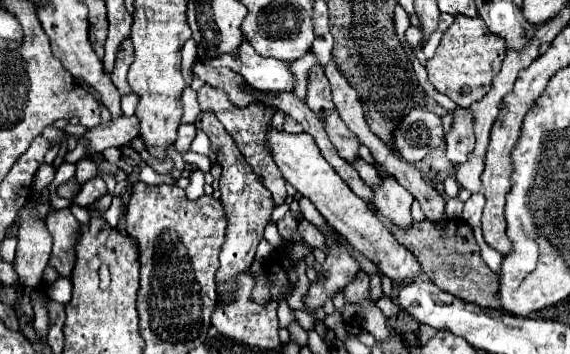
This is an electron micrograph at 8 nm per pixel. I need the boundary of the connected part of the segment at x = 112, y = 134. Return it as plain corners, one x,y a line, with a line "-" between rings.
121,115
115,121
109,123
101,123
99,127
93,127
87,135
89,139
89,151
105,151
107,147
119,147
123,143
133,141
135,137
139,137
139,119
133,117
125,117

